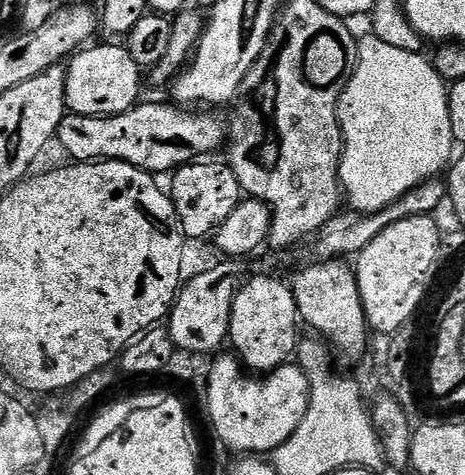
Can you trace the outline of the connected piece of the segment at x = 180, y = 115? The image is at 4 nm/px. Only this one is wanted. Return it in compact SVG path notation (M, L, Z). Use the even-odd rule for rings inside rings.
M143 101L141 104L134 106L130 110L125 110L122 114L112 114L108 118L93 118L92 116L84 116L83 114L71 114L67 113L65 118L59 124L58 133L56 135L56 139L67 149L69 152L71 159L75 163L79 162L92 162L95 160L113 160L115 162L127 162L128 164L132 164L136 168L140 168L141 170L146 171L148 174L153 174L155 176L163 176L162 174L169 175L171 172L178 169L180 166L187 165L199 156L210 156L213 150L218 150L227 145L228 142L228 130L226 134L226 126L224 123L221 122L220 119L217 118L217 113L214 112L202 112L206 114L194 114L198 112L191 112L189 109L183 108L181 105L178 104L169 104L170 106L165 106L162 102L146 102Z

